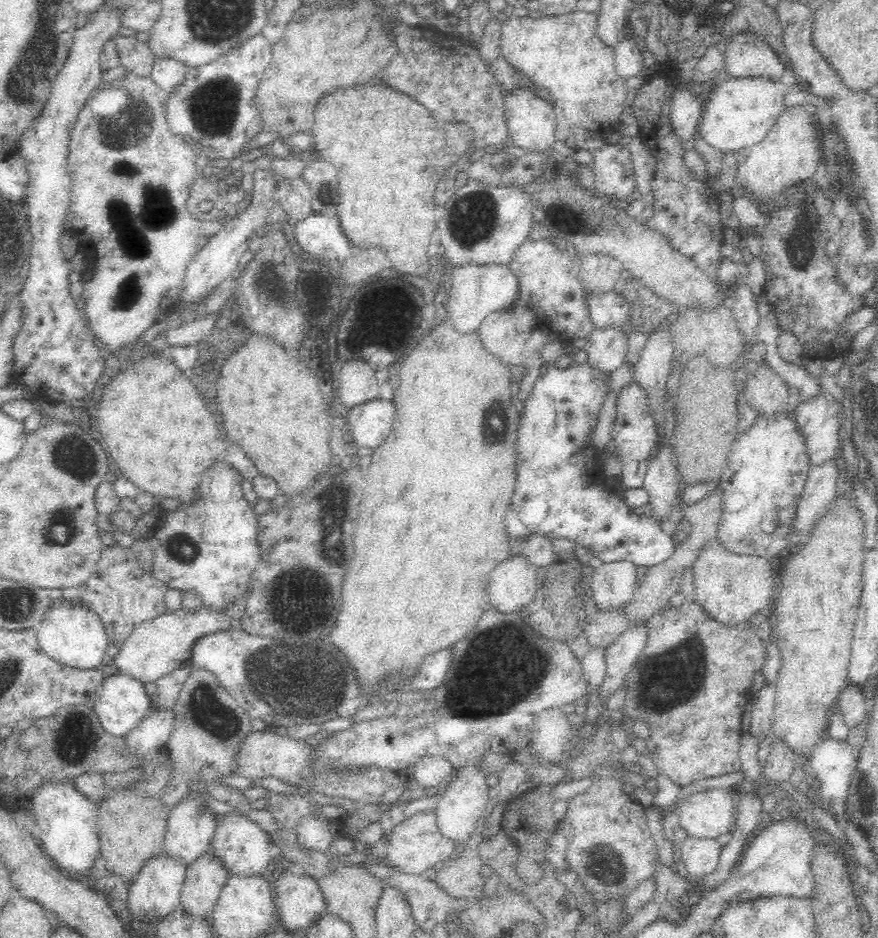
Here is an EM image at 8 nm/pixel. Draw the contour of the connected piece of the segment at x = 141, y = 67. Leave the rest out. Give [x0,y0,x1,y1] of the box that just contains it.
[115,35,154,74]

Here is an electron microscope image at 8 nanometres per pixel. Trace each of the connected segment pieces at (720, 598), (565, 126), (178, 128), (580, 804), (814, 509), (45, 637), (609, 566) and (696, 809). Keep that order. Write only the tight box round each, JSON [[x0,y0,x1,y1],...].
[[691,535,776,622],[501,10,628,152],[163,32,273,165],[560,776,657,902],[794,456,844,533],[36,596,111,669],[586,560,640,610],[678,789,736,839]]

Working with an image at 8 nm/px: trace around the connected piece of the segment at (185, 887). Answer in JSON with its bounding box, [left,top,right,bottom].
[179,841,229,915]

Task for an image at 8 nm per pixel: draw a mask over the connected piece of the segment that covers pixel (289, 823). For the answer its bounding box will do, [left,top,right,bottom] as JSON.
[267,793,310,827]

